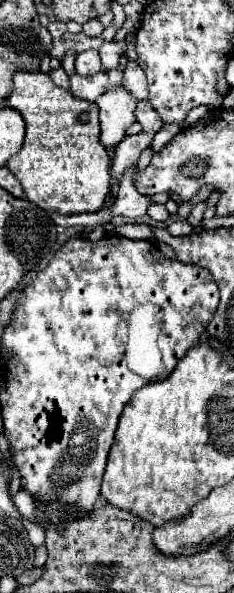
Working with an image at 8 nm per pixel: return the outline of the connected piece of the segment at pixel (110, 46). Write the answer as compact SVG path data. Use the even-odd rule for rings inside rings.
M124 40L104 42L102 48L100 48L100 58L102 58L102 66L104 66L104 70L118 68L122 56L126 56L126 42L124 42Z

